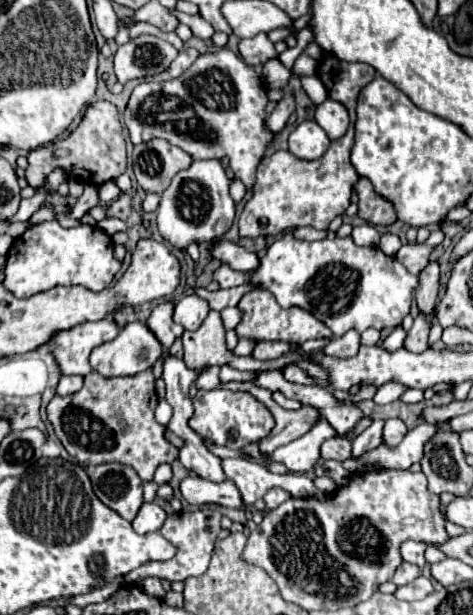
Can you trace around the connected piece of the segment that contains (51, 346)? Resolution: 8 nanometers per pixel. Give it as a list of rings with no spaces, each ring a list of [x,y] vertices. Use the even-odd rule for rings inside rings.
[[[104,316],[98,322],[76,324],[68,330],[56,330],[46,342],[50,354],[58,362],[60,374],[78,374],[86,376],[92,372],[88,356],[94,346],[106,340],[114,340],[120,328],[114,318]]]

